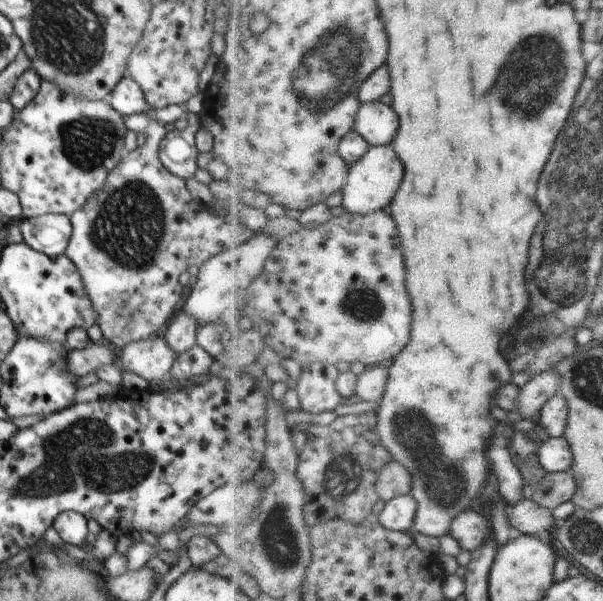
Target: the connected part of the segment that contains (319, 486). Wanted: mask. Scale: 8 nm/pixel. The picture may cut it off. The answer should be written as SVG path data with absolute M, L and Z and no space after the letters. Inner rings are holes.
M372 410L361 414L340 416L332 425L317 425L311 423L311 426L309 426L309 430L306 431L307 442L300 454L298 475L301 479L301 482L303 482L303 484L305 485L306 504L304 509L306 520L311 528L315 528L315 526L322 525L323 523L331 522L332 520L335 520L337 518L343 518L345 522L361 524L361 522L365 522L365 520L367 520L367 518L371 516L371 514L373 513L373 508L375 508L375 504L377 504L377 502L382 499L378 490L378 482L385 468L387 468L387 466L391 464L391 461L393 460L393 454L389 452L389 448L385 446L383 438L381 438L380 431L377 430L377 426L379 426L379 416L379 410Z

